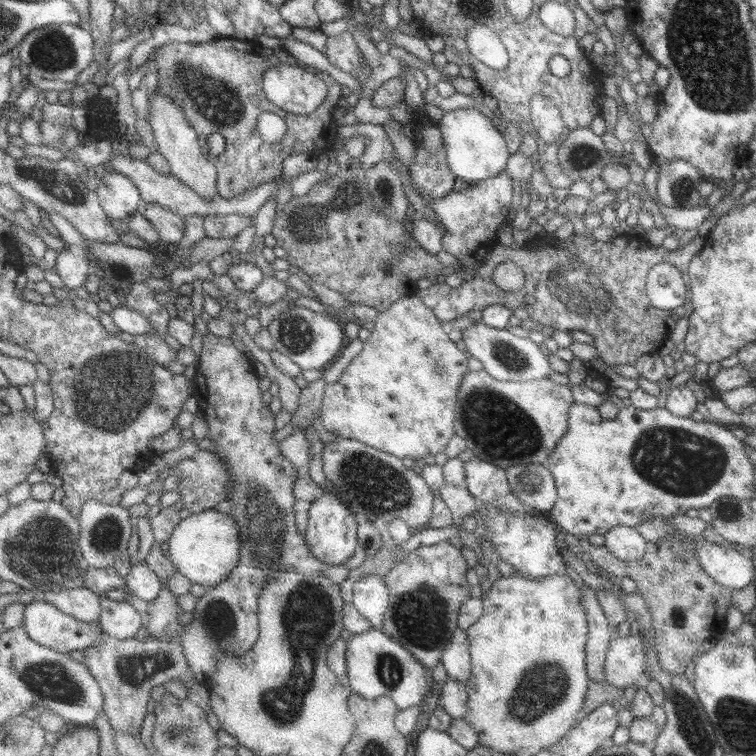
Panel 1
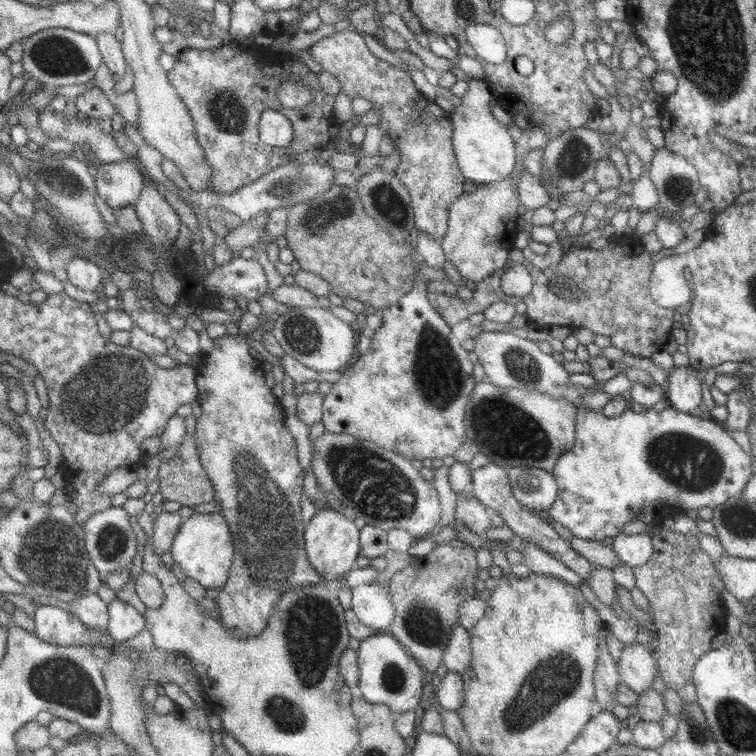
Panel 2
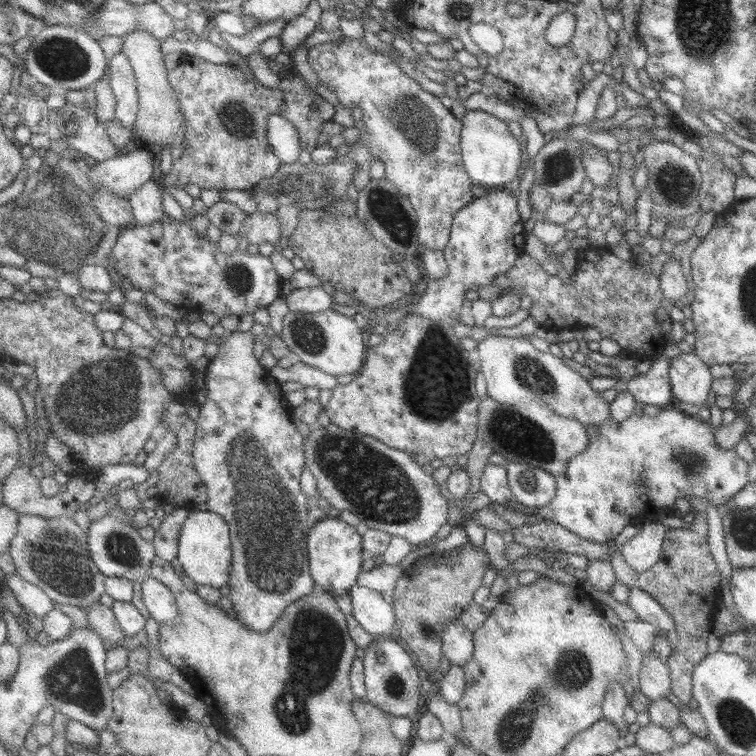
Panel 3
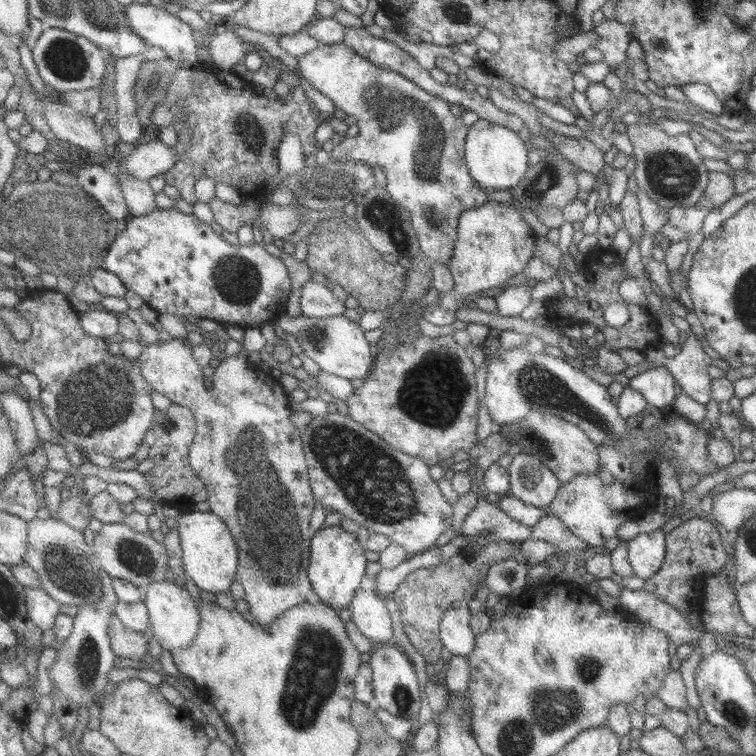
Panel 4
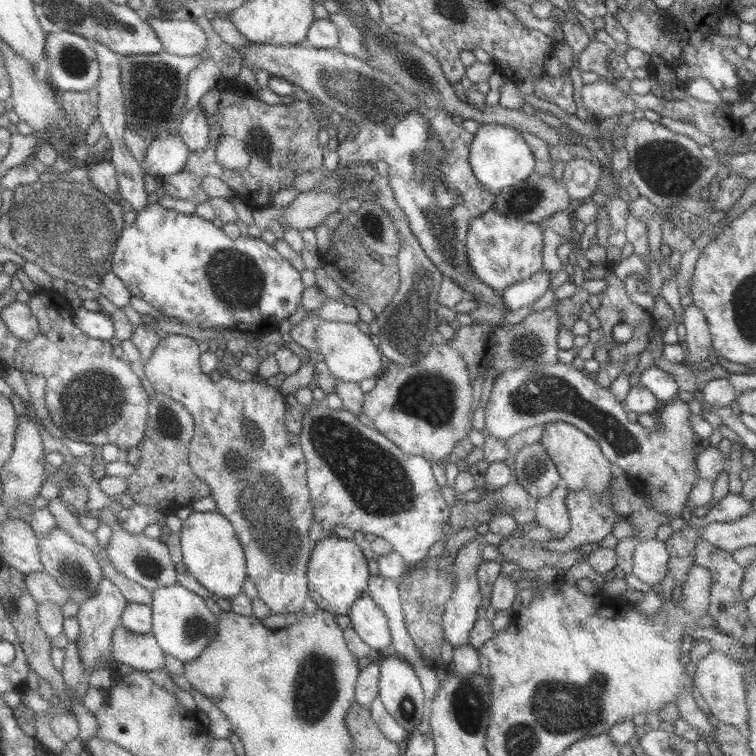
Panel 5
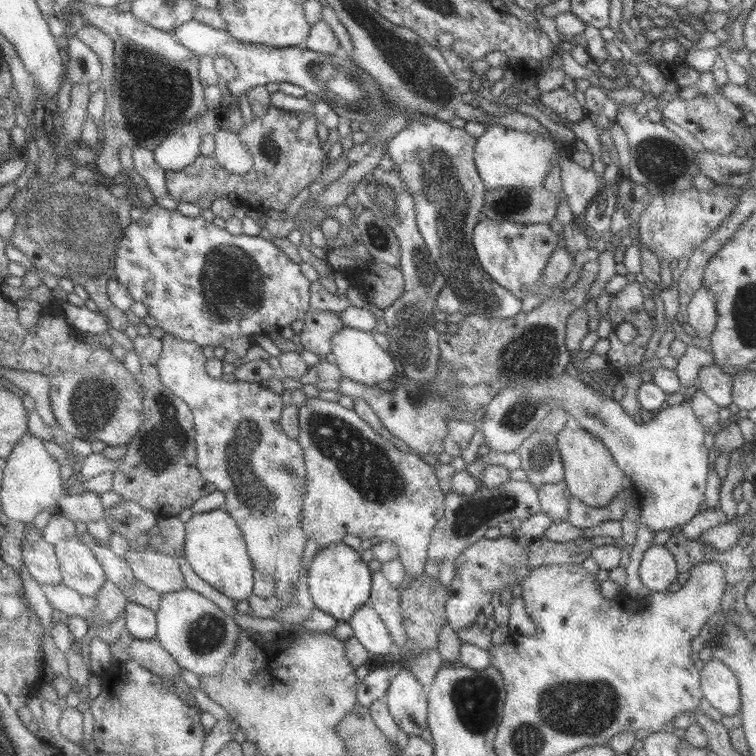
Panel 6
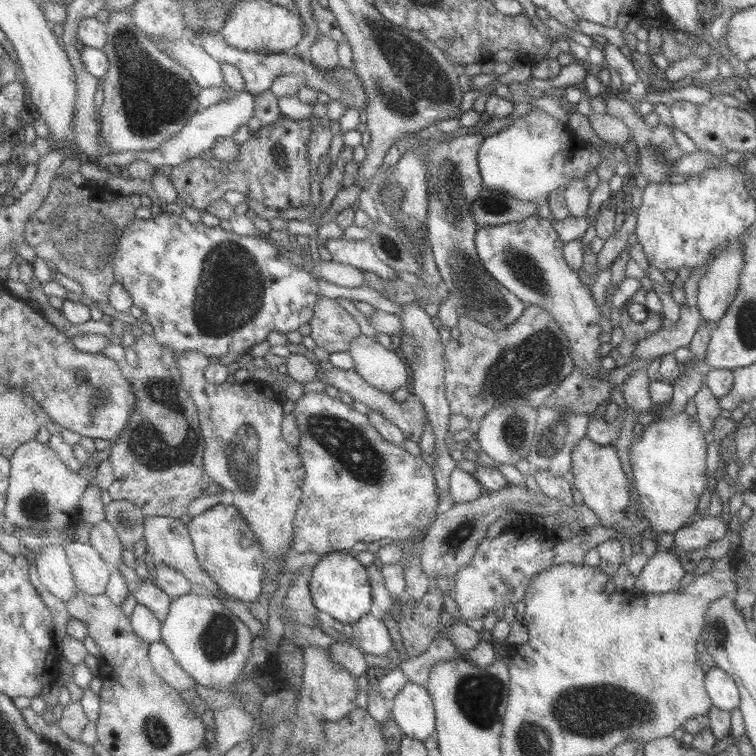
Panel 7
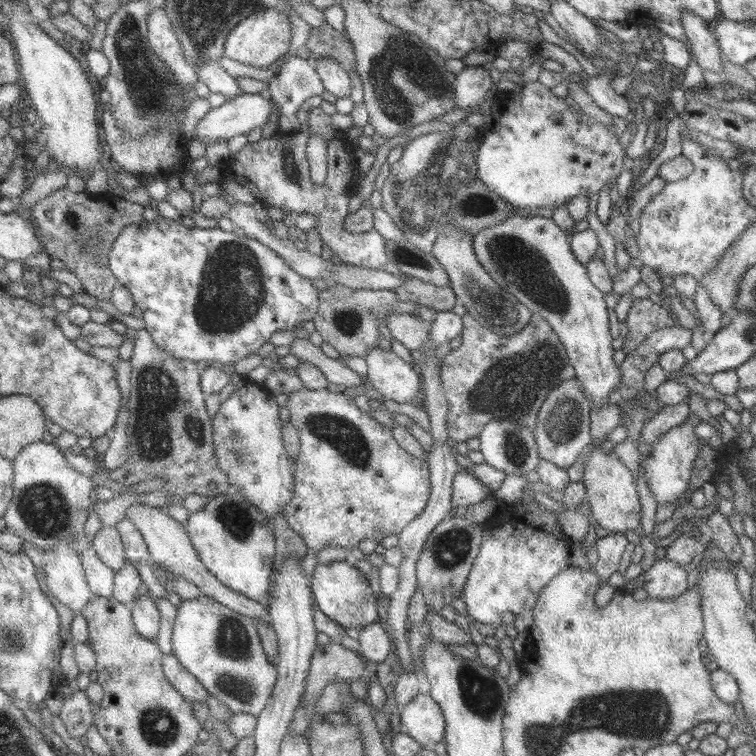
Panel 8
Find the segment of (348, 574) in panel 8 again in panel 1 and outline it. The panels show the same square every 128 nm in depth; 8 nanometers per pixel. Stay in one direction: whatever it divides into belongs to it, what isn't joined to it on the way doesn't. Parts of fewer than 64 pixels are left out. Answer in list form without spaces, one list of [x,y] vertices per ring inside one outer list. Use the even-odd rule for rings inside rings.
[[[327,488],[321,492],[319,498],[309,503],[307,510],[307,524],[303,532],[305,544],[311,554],[319,561],[329,566],[339,566],[351,558],[358,548],[356,542],[356,525],[354,516],[334,496],[334,492]]]

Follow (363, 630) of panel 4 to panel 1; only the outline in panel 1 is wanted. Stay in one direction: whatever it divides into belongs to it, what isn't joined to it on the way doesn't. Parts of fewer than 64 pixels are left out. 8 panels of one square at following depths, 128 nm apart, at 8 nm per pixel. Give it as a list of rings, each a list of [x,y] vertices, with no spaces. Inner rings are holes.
[[[368,574],[359,577],[352,584],[350,605],[373,629],[381,629],[388,600],[388,590],[381,576]]]

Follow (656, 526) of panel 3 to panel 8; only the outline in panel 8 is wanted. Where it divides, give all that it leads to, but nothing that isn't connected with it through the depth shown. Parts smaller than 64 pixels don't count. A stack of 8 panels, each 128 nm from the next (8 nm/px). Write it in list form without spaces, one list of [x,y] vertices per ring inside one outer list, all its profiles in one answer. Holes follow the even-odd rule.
[[[667,558],[656,559],[643,574],[642,588],[649,599],[675,598],[688,588],[685,577],[686,568],[677,566]]]

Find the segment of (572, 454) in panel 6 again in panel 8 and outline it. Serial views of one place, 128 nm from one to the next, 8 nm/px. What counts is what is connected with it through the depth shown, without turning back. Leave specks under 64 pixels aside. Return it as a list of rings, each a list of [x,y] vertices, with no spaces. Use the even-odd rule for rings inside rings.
[[[595,448],[586,458],[580,482],[585,487],[584,500],[589,503],[590,514],[597,526],[622,535],[629,529],[637,530],[640,526],[640,505],[636,483],[631,471],[614,454],[604,454],[601,449]]]

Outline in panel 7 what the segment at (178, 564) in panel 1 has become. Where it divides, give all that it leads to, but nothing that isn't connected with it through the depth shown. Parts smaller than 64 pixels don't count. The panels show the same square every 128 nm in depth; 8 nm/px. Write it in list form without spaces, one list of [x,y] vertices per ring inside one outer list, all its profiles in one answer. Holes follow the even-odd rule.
[[[219,503],[193,517],[188,522],[188,529],[201,566],[204,566],[207,574],[216,580],[226,596],[237,601],[245,601],[248,604],[253,602],[261,592],[261,574],[263,574],[261,564],[263,564],[263,558],[266,556],[263,556],[262,548],[256,541],[252,530],[249,530],[248,522],[245,522],[240,512],[231,505],[225,506],[225,504]]]

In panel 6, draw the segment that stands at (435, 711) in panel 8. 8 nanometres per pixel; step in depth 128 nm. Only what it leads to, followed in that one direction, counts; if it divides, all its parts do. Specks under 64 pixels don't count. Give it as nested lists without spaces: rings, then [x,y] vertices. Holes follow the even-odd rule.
[[[402,666],[390,679],[383,700],[402,737],[421,736],[425,730],[426,690]]]

